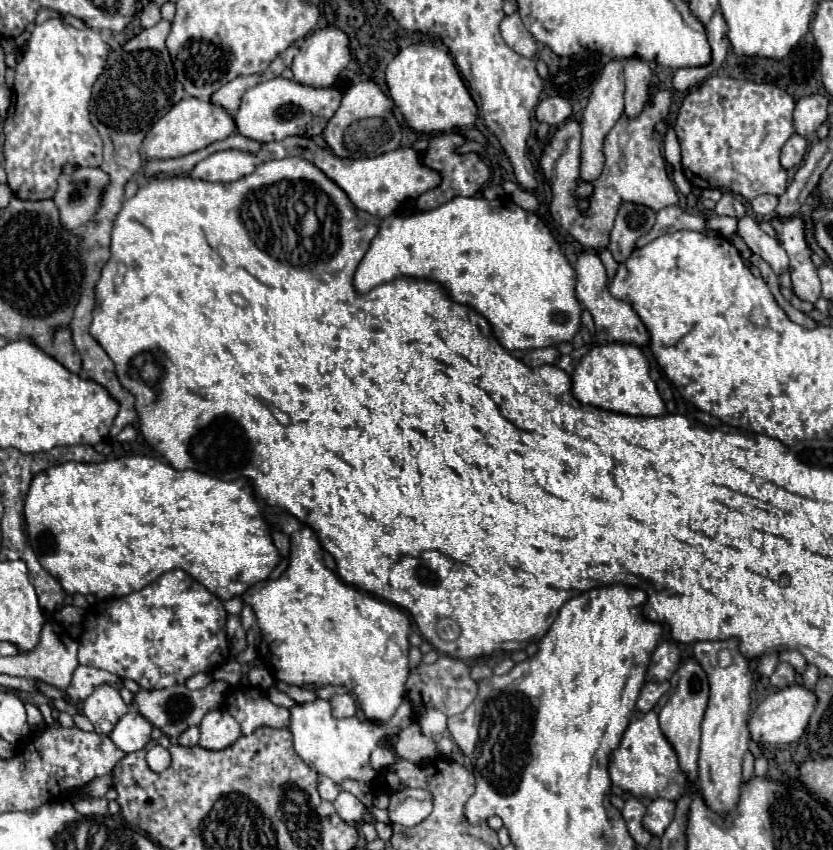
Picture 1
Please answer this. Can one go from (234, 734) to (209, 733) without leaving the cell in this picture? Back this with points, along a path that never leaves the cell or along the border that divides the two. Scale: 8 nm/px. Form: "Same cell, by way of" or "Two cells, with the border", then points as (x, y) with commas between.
Same cell, by way of (220, 731)

